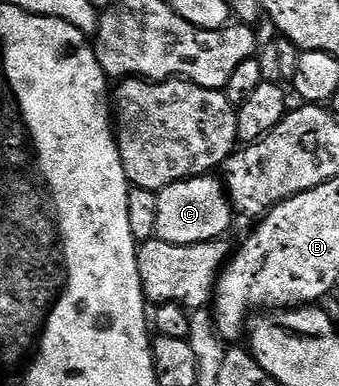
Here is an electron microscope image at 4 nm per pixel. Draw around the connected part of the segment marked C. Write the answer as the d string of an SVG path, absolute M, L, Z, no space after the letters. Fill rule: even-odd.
M201 176L199 178L187 178L181 182L170 184L157 193L158 220L156 224L156 237L166 244L202 244L203 242L215 242L225 237L224 233L232 226L234 211L231 202L228 201L226 187L219 177Z

